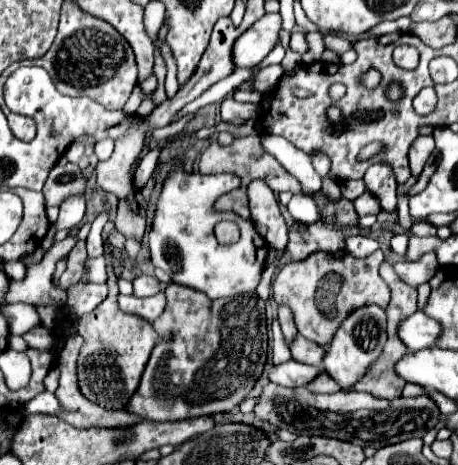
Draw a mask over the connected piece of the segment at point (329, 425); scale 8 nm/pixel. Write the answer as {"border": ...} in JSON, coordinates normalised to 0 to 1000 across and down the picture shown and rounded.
{"border":[[[587,824],[574,832],[566,871],[557,875],[557,892],[605,914],[609,923],[640,927],[644,935],[723,940],[814,966],[832,966],[841,957],[858,957],[902,940],[919,944],[937,923],[959,910],[963,897],[954,867],[932,845],[910,854],[854,858],[845,867],[845,880],[849,884],[832,884],[832,858],[810,845],[740,841],[727,849],[692,849],[675,845],[666,832],[618,832]]]}

